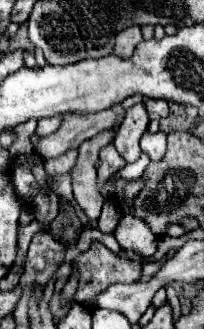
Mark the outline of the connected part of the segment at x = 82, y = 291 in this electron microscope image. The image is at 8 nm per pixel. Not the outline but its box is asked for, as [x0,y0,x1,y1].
[76,244,140,312]

